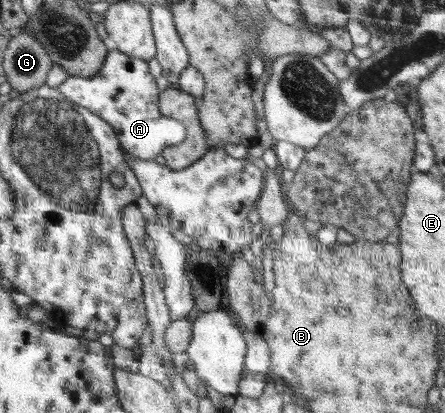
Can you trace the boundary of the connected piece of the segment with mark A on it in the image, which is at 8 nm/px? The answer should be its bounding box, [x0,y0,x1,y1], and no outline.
[57,48,187,159]

